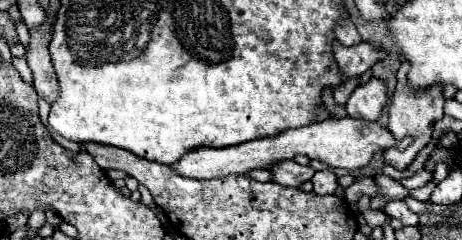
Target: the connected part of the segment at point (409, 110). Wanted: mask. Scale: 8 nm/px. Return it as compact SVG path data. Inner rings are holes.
M401 64L399 72L397 72L397 88L389 106L389 124L387 130L395 136L395 140L403 140L403 138L411 138L413 142L405 148L405 150L395 150L395 148L387 148L383 152L383 158L389 166L397 168L397 170L405 170L415 156L431 142L431 134L433 134L433 126L437 120L443 118L443 88L427 88L427 92L411 92L411 86L407 84L407 64Z

